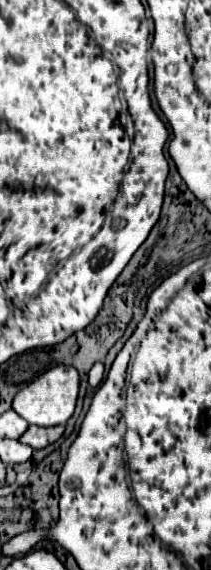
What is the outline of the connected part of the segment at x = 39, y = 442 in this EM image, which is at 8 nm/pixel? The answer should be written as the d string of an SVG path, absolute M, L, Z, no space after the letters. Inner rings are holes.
M29 425L29 429L21 435L21 443L31 445L33 449L43 449L51 443L55 443L61 435L63 435L65 427L63 425L55 425L55 427L37 427L37 425Z

